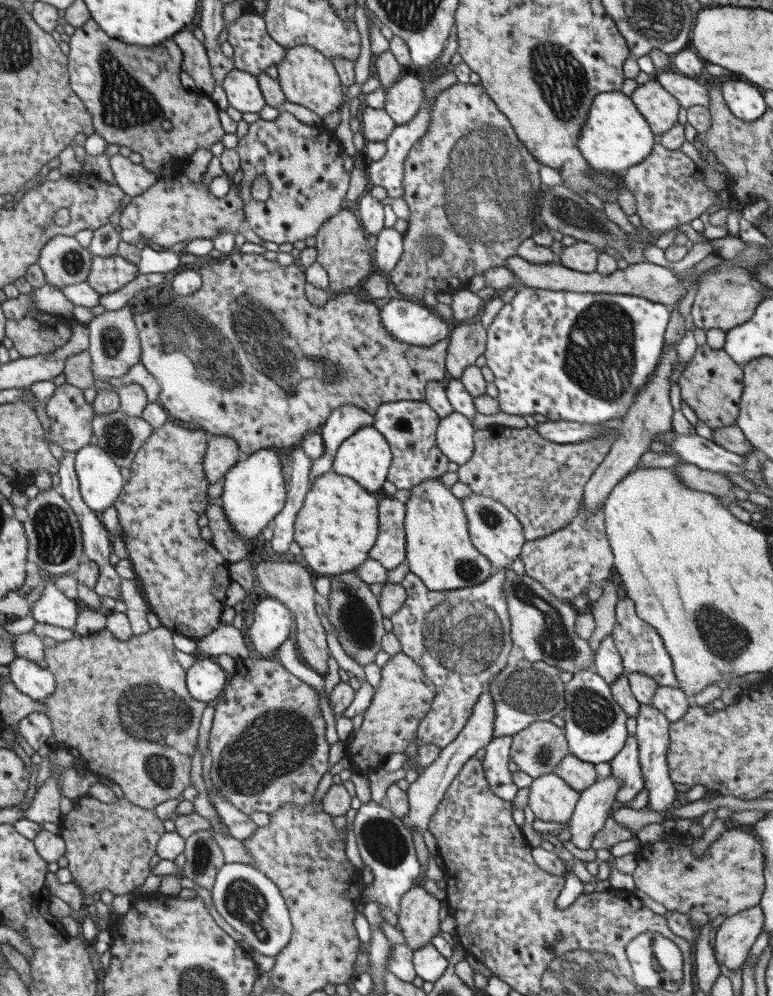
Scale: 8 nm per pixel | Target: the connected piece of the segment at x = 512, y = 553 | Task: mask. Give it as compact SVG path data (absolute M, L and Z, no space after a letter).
M473 492L462 500L472 544L491 562L496 570L506 566L510 567L521 556L524 543L527 542L524 538L525 530L522 523L503 504L487 496Z

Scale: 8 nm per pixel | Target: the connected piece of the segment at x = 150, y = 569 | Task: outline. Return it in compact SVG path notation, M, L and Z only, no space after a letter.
M168 421L164 426L154 428L129 466L130 481L125 483L113 504L123 526L122 538L129 560L140 579L143 599L148 602L162 627L193 640L211 634L221 624L226 592L232 581L229 562L214 548L212 542L201 536L201 528L196 524L200 516L204 516L212 499L206 493L209 480L203 467L209 438L210 434L204 429L190 430L176 422Z

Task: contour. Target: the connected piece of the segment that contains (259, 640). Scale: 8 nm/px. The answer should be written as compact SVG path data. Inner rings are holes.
M270 596L258 602L258 605L254 608L254 622L247 634L252 641L254 652L259 653L263 659L270 658L275 652L278 652L282 643L288 640L290 632L292 632L292 624L294 624L293 614L288 610L288 607L276 598Z

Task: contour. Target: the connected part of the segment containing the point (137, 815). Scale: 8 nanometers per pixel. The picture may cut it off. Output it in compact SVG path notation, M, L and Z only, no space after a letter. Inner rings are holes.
M89 796L78 800L78 804L63 817L58 834L66 845L65 856L68 859L67 868L71 872L72 882L76 880L81 884L86 895L101 890L110 890L115 895L123 895L134 893L151 875L150 858L157 854L157 844L164 833L163 820L156 815L154 809L140 808L125 798L119 799L116 803L106 804Z

